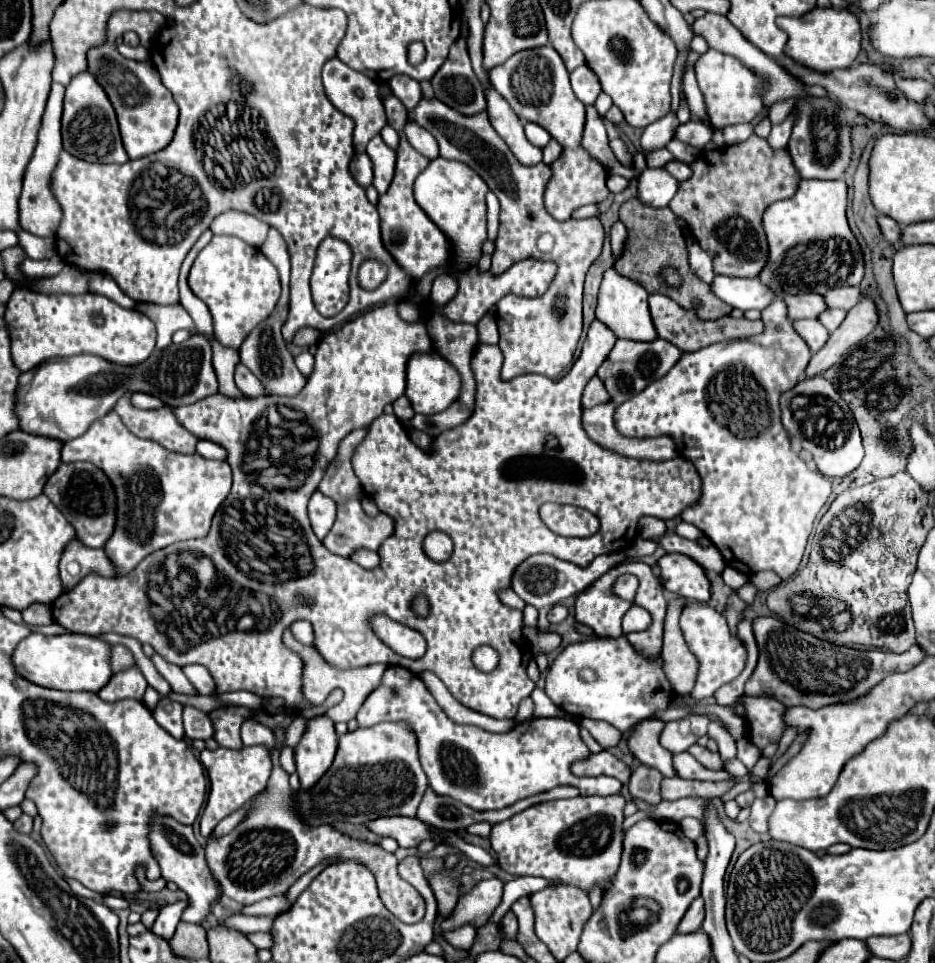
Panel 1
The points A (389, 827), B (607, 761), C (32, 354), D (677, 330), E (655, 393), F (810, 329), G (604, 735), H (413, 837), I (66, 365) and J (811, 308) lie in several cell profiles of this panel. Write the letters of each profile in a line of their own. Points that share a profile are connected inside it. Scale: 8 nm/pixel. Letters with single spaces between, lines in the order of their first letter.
A H
B
C
D
E
F
G
I
J

